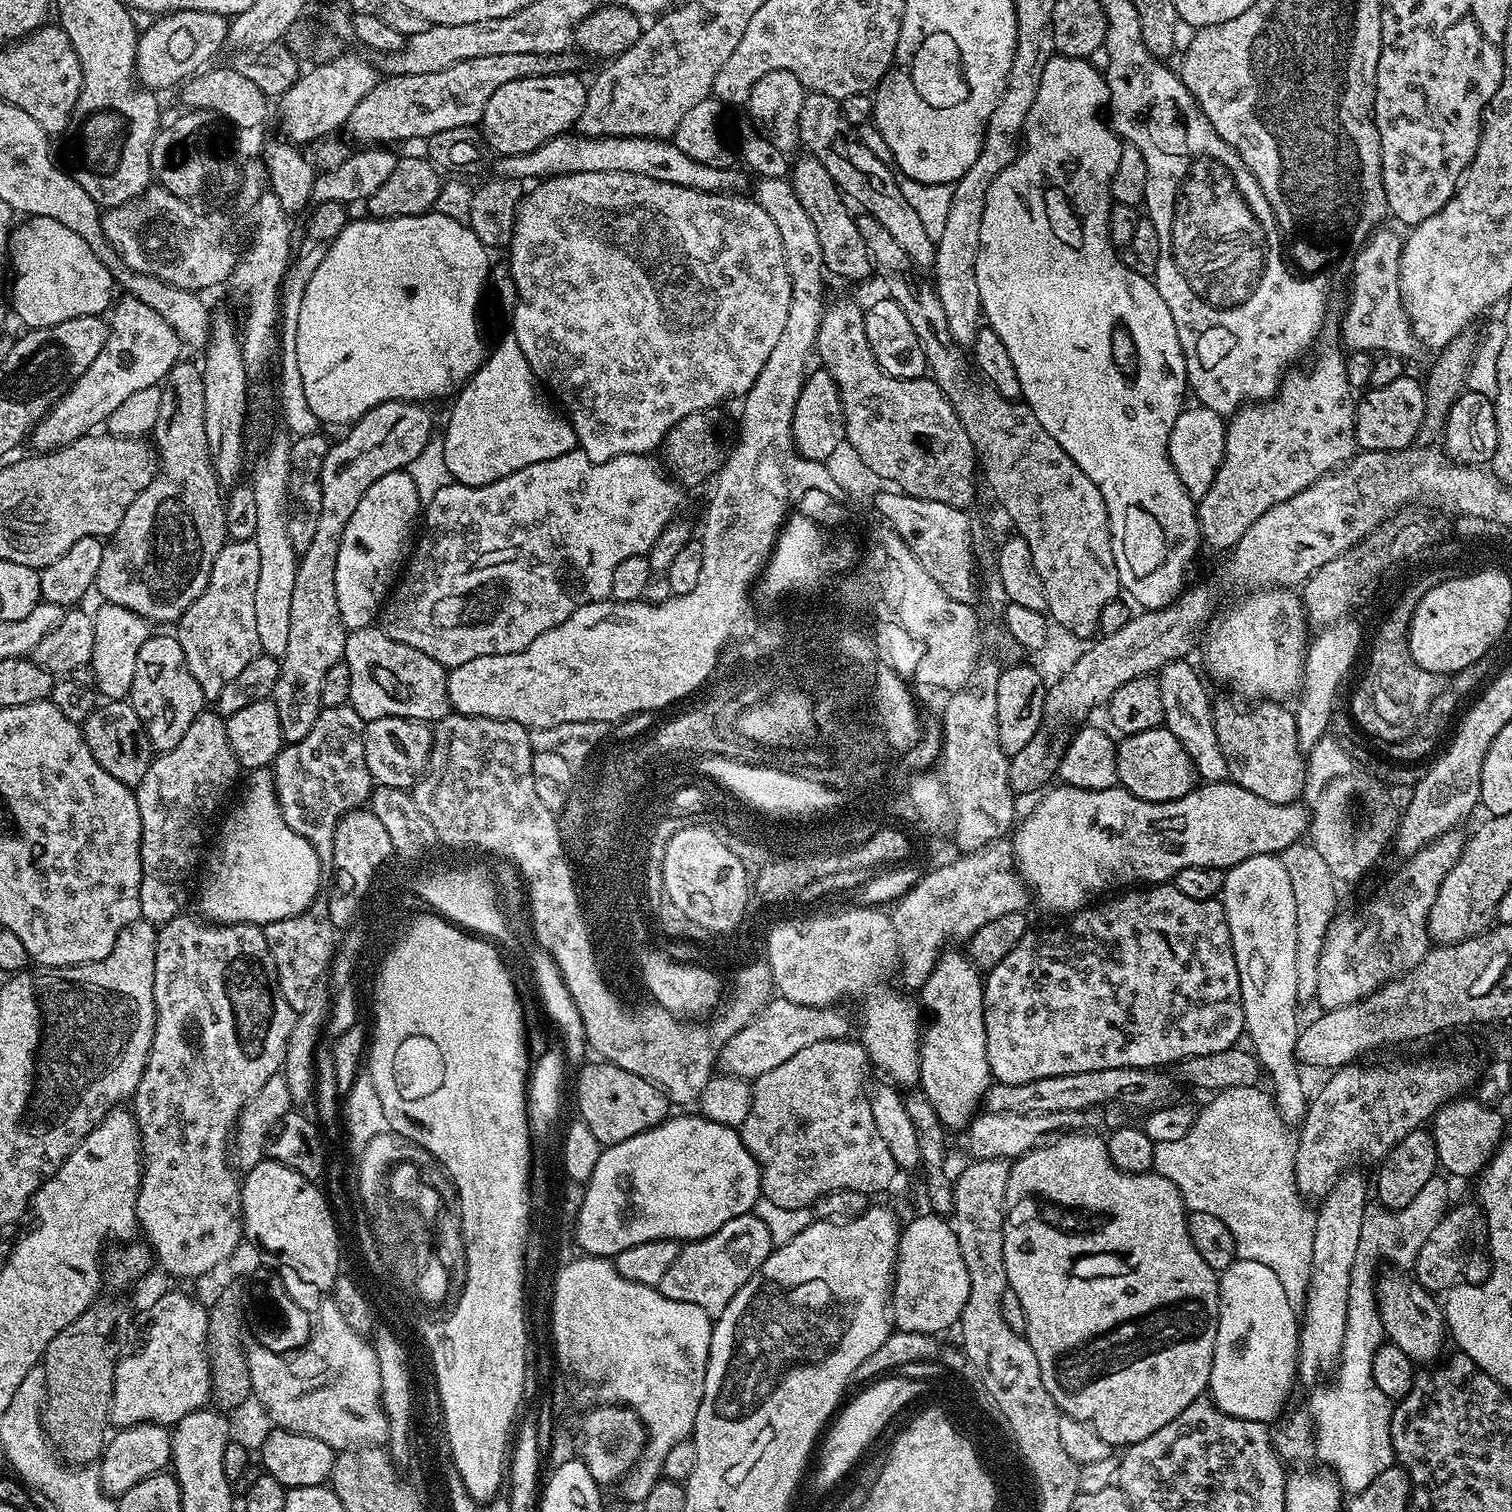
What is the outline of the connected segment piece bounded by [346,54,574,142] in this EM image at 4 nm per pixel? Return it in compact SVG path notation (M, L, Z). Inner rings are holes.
M486 54L486 58L466 58L462 62L454 62L454 66L446 66L444 70L434 70L428 74L405 74L405 76L388 76L381 79L354 106L354 114L350 114L346 128L360 142L388 142L384 140L412 140L415 136L427 138L438 134L438 130L454 130L462 126L476 126L484 112L486 102L498 86L506 86L506 82L514 82L518 78L534 78L535 76L553 76L555 72L572 72L571 55L539 56L538 54Z

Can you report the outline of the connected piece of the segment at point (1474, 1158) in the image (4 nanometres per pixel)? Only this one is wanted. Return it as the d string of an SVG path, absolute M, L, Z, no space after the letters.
M1459 1096L1439 1107L1430 1122L1432 1142L1435 1145L1439 1167L1447 1174L1466 1178L1475 1177L1483 1171L1485 1165L1503 1141L1506 1121L1491 1105L1484 1105L1478 1099Z

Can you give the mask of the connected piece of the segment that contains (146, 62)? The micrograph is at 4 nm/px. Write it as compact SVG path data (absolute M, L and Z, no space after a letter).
M182 10L161 15L148 29L139 33L136 41L136 78L145 89L161 90L183 85L189 76L197 75L205 66L213 63L212 55L225 47L228 39L229 17L202 10Z

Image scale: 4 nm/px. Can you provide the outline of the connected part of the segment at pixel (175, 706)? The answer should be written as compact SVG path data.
M149 635L148 641L138 650L138 662L134 662L134 682L130 703L144 724L153 749L157 753L169 752L182 742L182 734L190 730L190 722L205 707L204 691L194 682L194 674L186 666L182 646L175 635Z

